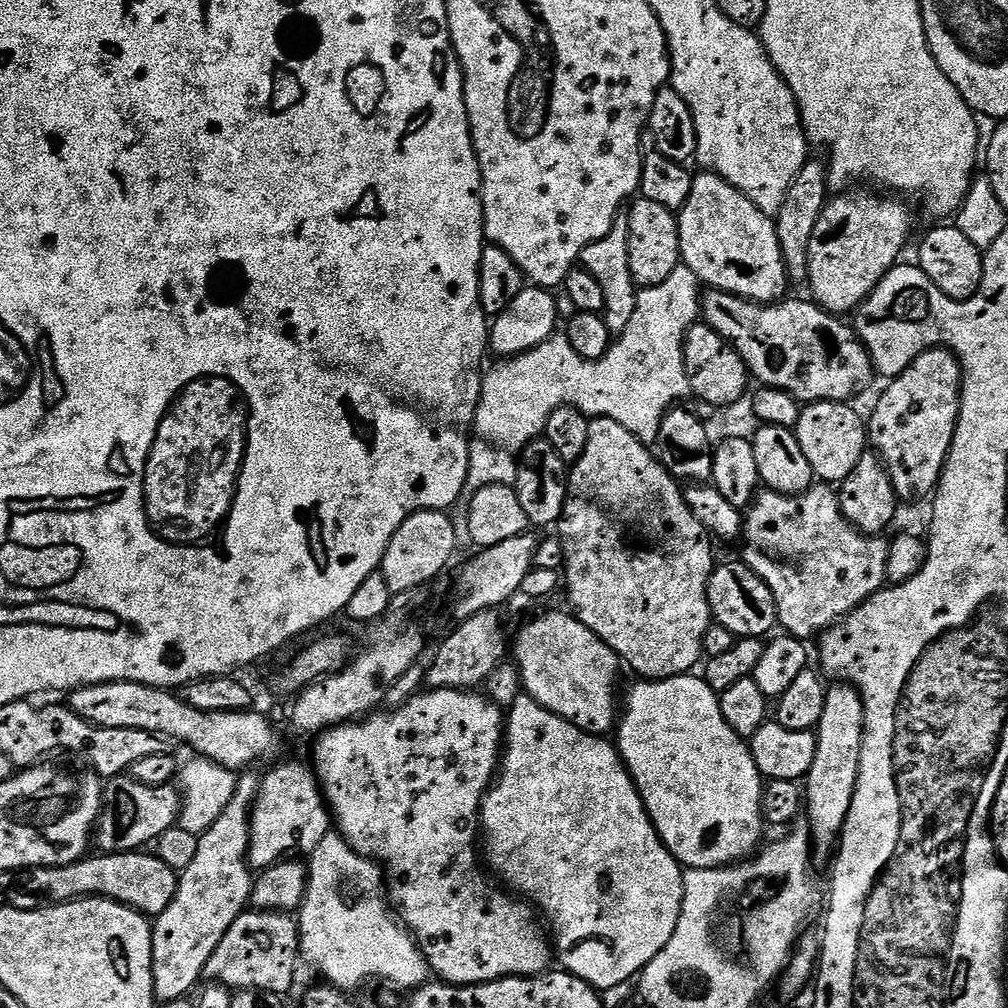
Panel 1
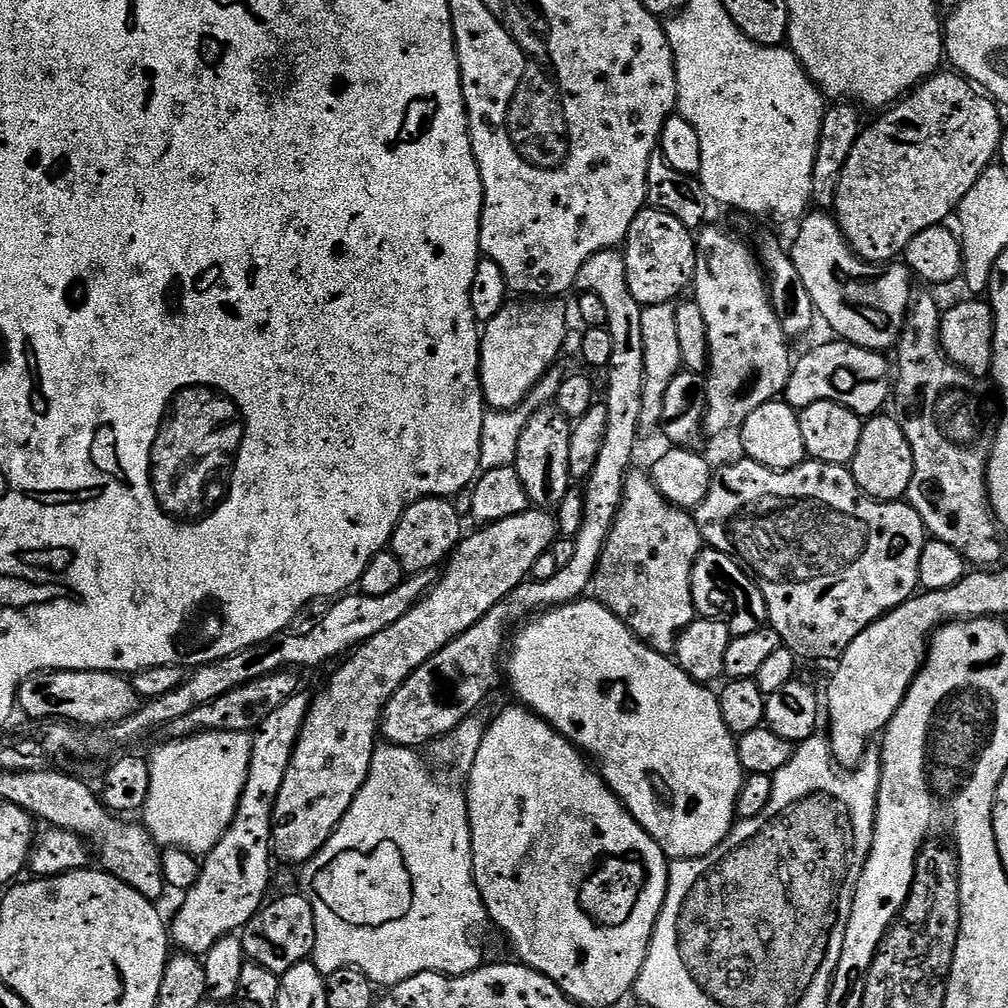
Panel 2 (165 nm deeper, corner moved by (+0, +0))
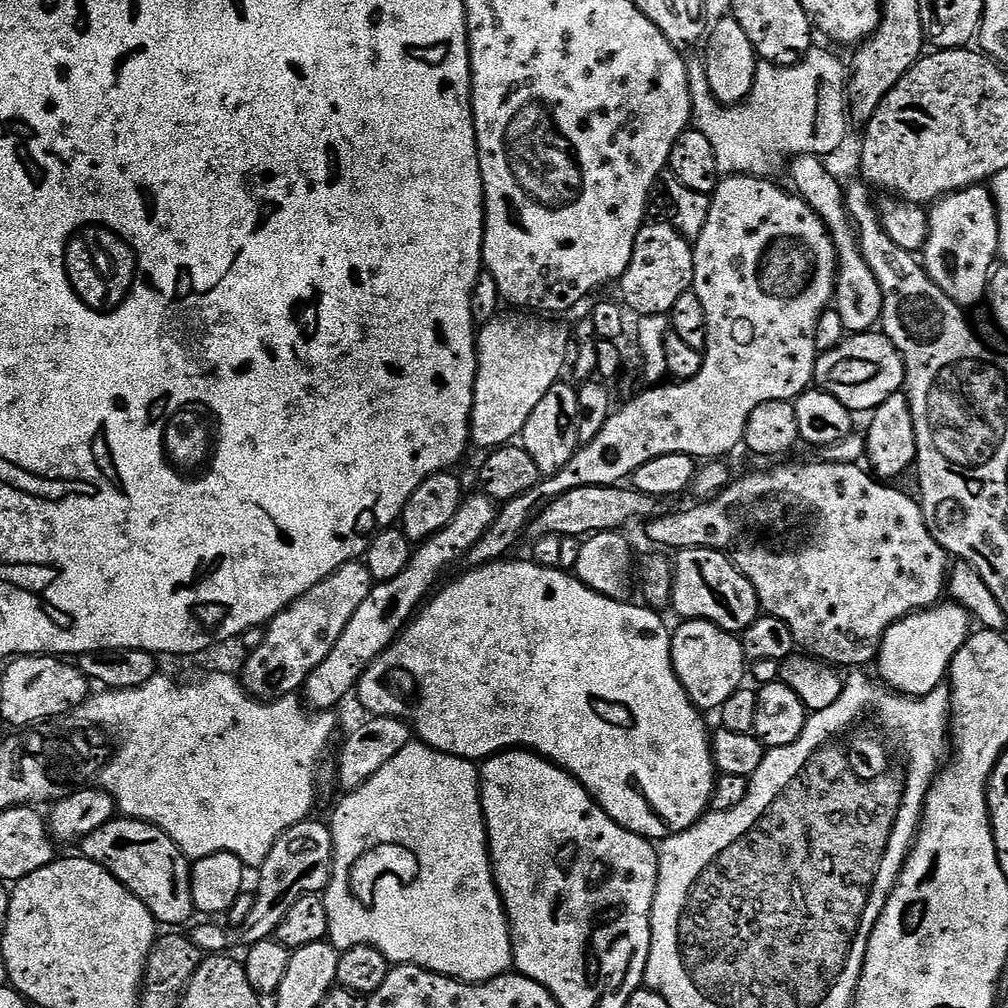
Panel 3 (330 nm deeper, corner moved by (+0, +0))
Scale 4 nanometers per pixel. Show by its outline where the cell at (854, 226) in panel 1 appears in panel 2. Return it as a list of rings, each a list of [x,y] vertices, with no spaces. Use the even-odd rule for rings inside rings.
[[[955,70],[937,71],[936,75],[929,76],[923,84],[919,85],[915,90],[908,93],[899,102],[891,105],[876,120],[876,124],[872,124],[863,129],[858,138],[858,142],[854,142],[854,150],[850,150],[850,158],[846,158],[846,166],[842,170],[842,178],[838,182],[838,190],[836,191],[836,202],[834,205],[834,215],[836,223],[840,226],[840,232],[848,240],[848,245],[852,251],[860,257],[861,260],[877,266],[887,265],[895,258],[903,257],[906,246],[910,246],[910,242],[917,234],[922,234],[922,230],[930,230],[931,228],[939,228],[945,223],[944,220],[948,215],[955,213],[959,209],[962,198],[966,198],[966,194],[970,194],[970,190],[978,182],[978,178],[982,178],[982,174],[987,168],[993,167],[994,161],[997,159],[1000,151],[1000,140],[1006,134],[1006,128],[1000,121],[1001,109],[998,107],[997,101],[991,96],[985,94],[981,89],[977,88],[972,81],[966,79]]]

